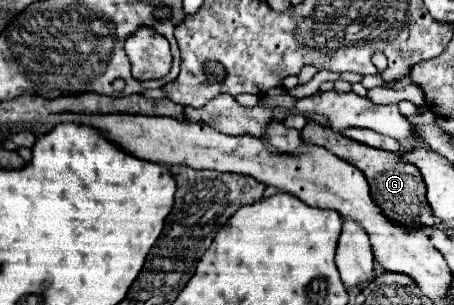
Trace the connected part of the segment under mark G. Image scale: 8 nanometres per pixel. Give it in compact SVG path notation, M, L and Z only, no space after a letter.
M308 122L308 126L302 130L302 140L330 150L338 158L342 158L348 164L362 170L362 174L366 176L366 180L370 184L372 200L376 202L376 206L380 206L380 210L384 212L384 216L388 216L388 220L392 220L404 228L434 228L436 226L432 208L428 206L428 200L426 200L426 190L424 190L424 180L420 178L420 170L416 170L416 166L408 166L398 154L370 148L370 146L350 140L342 134L326 130L314 122Z

